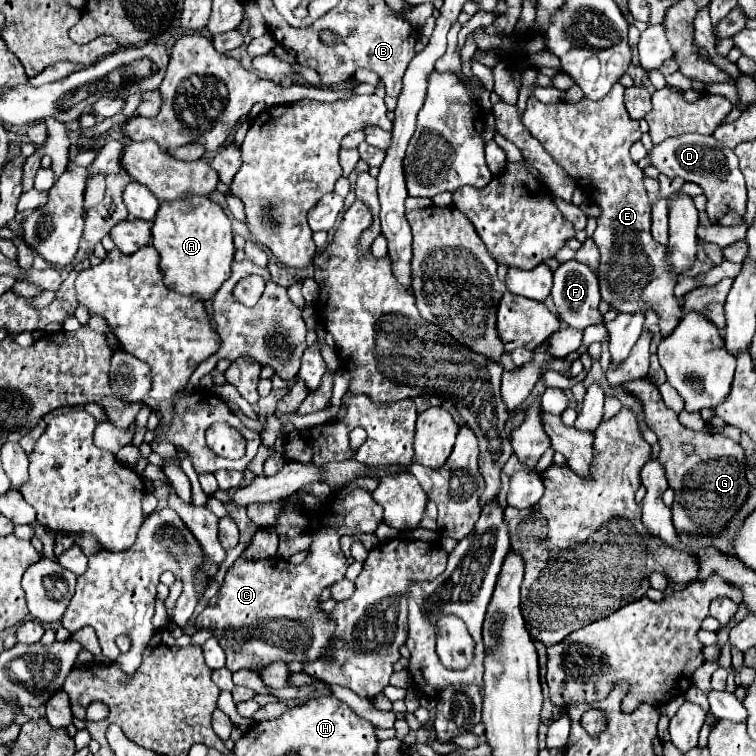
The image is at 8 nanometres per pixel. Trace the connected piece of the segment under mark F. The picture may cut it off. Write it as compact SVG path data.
M570 260L560 264L560 268L554 272L554 286L552 286L552 300L556 306L556 314L558 318L570 326L570 328L578 328L584 330L592 324L602 324L602 314L598 310L600 304L600 290L598 290L598 278L596 274L590 272L588 266Z

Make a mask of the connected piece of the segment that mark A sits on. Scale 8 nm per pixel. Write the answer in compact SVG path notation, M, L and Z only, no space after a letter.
M186 196L174 202L164 202L156 214L154 226L152 226L152 244L160 254L160 270L164 276L166 288L172 288L174 292L180 294L192 294L198 300L206 302L214 298L222 282L230 278L230 264L234 260L234 244L232 244L232 228L230 220L224 214L224 210L214 204L206 196Z

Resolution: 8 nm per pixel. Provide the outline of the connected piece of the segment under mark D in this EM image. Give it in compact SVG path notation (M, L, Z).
M684 134L678 138L668 138L650 152L652 166L656 166L668 178L682 178L684 182L694 182L704 188L706 196L706 214L712 224L720 226L738 226L744 224L746 216L746 186L744 176L738 168L736 154L718 144L714 136L704 134Z

